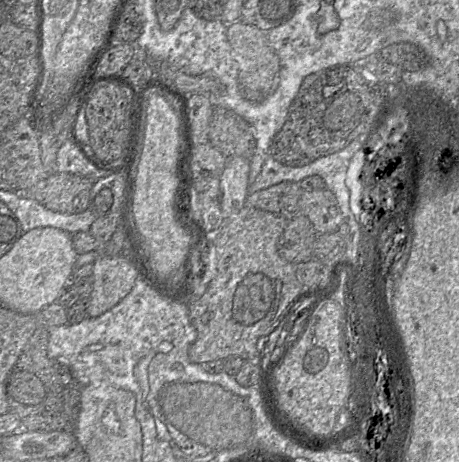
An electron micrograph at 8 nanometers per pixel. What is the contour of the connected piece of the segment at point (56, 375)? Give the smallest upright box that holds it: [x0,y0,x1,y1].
[6,326,87,433]

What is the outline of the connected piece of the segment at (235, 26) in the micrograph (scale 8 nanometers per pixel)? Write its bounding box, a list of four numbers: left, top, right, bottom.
[227,20,281,103]

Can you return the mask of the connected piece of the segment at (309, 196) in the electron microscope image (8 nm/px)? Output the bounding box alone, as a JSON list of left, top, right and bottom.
[299,189,343,234]

